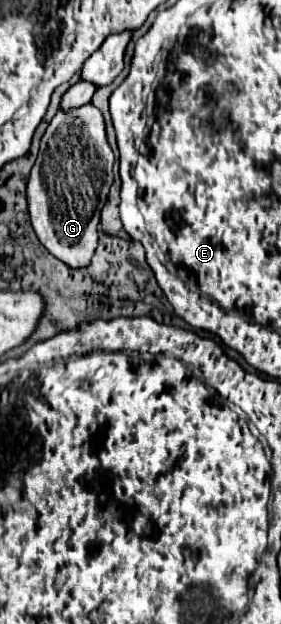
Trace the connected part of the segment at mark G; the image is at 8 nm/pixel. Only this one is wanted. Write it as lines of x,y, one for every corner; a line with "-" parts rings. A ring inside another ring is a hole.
92,103
54,115
42,137
26,195
30,223
40,243
70,267
84,267
94,255
100,211
114,179
112,165
114,153
106,141
104,117

